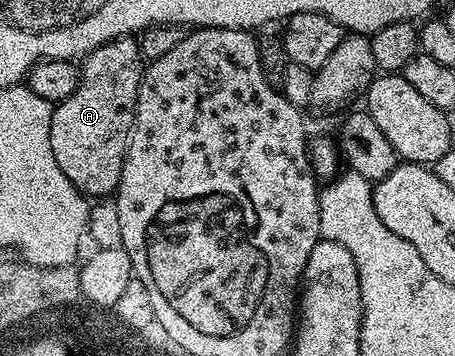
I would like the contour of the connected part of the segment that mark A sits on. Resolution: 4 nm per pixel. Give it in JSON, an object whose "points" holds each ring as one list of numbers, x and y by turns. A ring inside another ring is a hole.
{"points":[[135,38,110,41,83,56,78,67,80,84,66,101,53,106,50,149,54,149,54,161,85,197,111,196,120,183,145,66]]}

